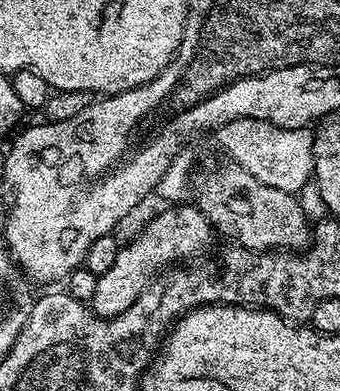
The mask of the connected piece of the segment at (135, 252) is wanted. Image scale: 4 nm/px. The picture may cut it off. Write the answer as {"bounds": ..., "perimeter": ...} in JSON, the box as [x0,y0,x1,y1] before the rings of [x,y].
{"bounds":[89,203,213,319],"perimeter":[[[187,203],[163,207],[167,209],[161,210],[128,245],[127,242],[120,244],[116,261],[110,265],[109,271],[105,271],[105,275],[97,277],[97,291],[93,291],[93,299],[89,303],[89,309],[99,316],[96,318],[110,319],[129,311],[129,307],[137,303],[139,296],[168,267],[176,263],[191,263],[202,258],[199,256],[210,247],[211,237],[213,238],[211,224],[206,215],[194,204],[183,204]]]}

